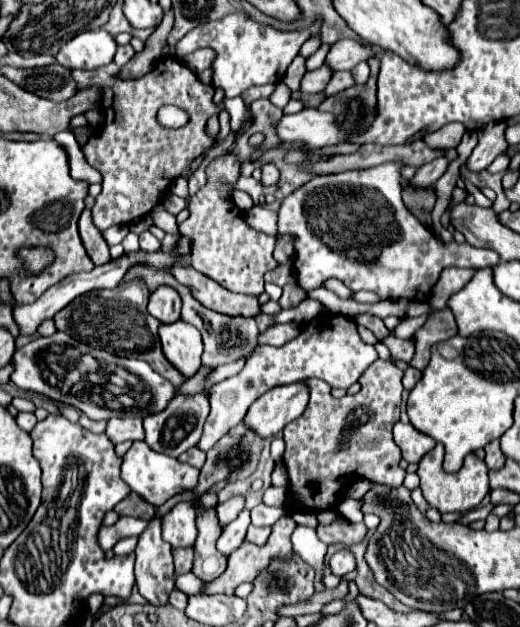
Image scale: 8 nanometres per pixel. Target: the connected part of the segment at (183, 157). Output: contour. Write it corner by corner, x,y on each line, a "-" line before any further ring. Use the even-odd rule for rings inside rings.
121,45
109,65
93,71
73,71
73,79
79,89
99,87
103,95
103,127
99,135
89,139
81,149
85,161
103,175
103,191
91,209
93,223
99,231
113,225
127,225
137,217
149,215
159,203
159,195
171,187
171,181
185,173
189,163
203,149
215,143
215,139
205,133
207,119
221,111
221,107
213,103
213,85
203,83
191,69
171,57
161,59
159,65
145,77
123,81
117,73
133,55
135,51
131,45
-
161,105
183,107
191,121
183,129
163,129
155,119

